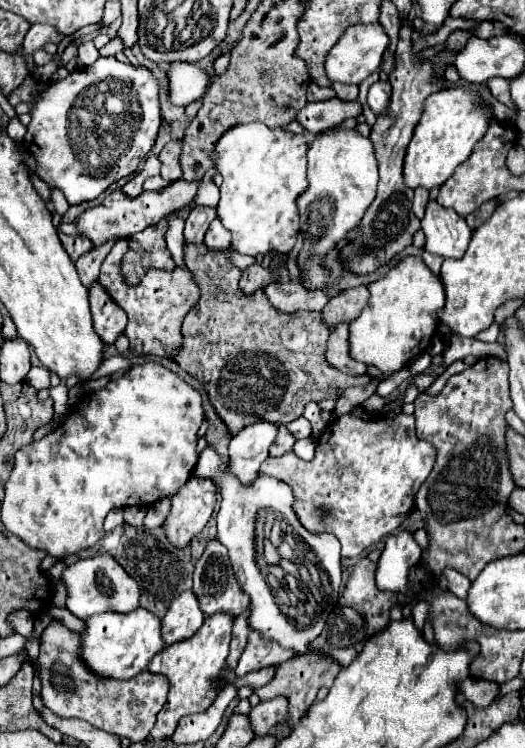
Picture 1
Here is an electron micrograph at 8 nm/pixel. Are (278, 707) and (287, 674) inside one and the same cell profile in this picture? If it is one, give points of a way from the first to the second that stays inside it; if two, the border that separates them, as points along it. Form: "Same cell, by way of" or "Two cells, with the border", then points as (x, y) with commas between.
Two cells, with the border (261, 702), (270, 701), (270, 699), (279, 696), (287, 697), (289, 707), (287, 721), (284, 725)

